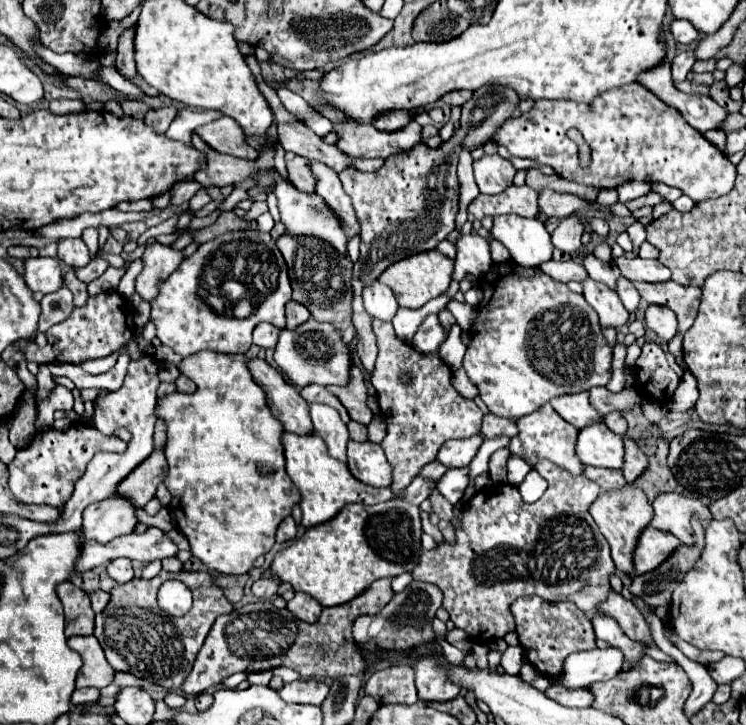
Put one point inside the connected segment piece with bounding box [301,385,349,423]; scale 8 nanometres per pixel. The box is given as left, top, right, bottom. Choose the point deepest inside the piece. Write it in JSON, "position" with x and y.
{"position":[314,393]}

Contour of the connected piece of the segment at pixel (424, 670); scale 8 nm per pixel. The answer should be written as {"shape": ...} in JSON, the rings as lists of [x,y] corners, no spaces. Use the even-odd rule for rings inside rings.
{"shape":[[[429,661],[415,665],[415,685],[419,699],[423,701],[451,701],[461,693],[461,687],[453,685],[445,673],[441,673],[435,665],[429,665]]]}

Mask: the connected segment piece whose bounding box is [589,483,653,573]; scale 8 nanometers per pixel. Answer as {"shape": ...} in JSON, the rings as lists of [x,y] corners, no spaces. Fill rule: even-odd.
{"shape":[[[627,483],[621,489],[601,493],[591,503],[589,513],[595,519],[599,531],[609,541],[609,545],[611,545],[611,557],[613,557],[617,569],[633,573],[633,561],[631,561],[633,557],[631,555],[633,555],[633,549],[635,549],[635,541],[637,541],[641,529],[645,529],[645,525],[649,525],[649,521],[653,517],[653,509],[649,505],[649,499],[645,497],[645,493],[639,487],[635,487],[633,483]]]}

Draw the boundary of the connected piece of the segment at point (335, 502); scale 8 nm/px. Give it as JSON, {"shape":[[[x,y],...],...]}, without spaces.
{"shape":[[[283,431],[281,443],[285,449],[285,461],[287,461],[287,475],[295,483],[295,487],[301,493],[299,507],[303,511],[301,525],[303,527],[313,527],[323,521],[329,521],[337,511],[347,505],[347,503],[363,503],[363,505],[375,505],[383,501],[393,499],[393,489],[391,487],[369,487],[361,481],[357,481],[349,469],[347,463],[333,461],[333,457],[327,455],[325,443],[317,433],[307,433],[307,435],[297,435]]]}

